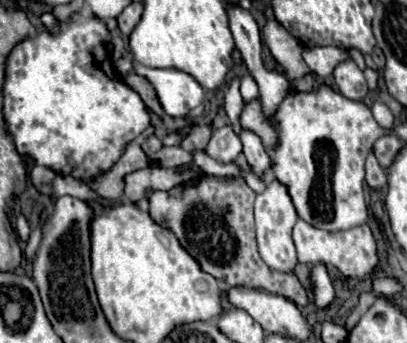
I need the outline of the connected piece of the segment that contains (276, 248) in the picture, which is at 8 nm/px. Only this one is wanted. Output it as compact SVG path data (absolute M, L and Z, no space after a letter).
M272 181L264 193L256 195L254 201L254 217L256 217L256 239L258 239L258 251L264 263L274 271L294 271L296 267L296 249L292 243L292 227L298 221L296 209L292 205L292 199L286 191L286 187L278 181Z

